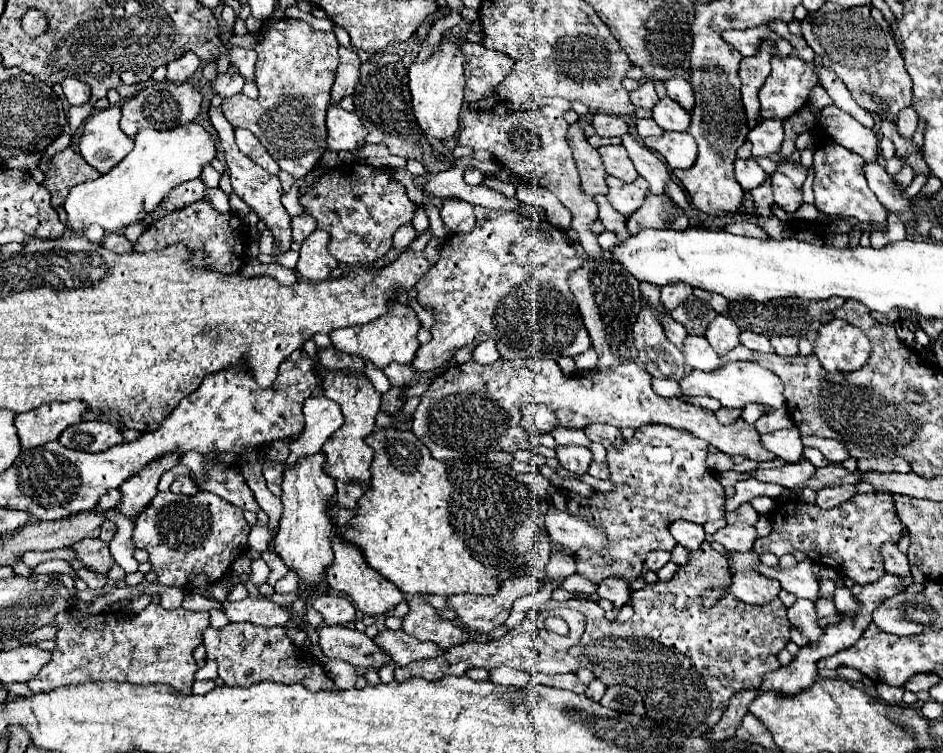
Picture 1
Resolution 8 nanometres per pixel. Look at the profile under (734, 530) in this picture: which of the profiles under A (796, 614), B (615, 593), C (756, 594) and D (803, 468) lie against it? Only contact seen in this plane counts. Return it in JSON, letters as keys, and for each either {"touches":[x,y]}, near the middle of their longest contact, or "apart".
{"A":"apart","B":"apart","C":{"touches":[738,551]},"D":"apart"}

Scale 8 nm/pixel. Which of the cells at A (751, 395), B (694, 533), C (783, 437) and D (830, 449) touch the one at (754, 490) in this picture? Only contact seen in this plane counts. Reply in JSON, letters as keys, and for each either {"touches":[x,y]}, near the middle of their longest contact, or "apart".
{"A":"apart","B":"apart","C":"apart","D":"apart"}

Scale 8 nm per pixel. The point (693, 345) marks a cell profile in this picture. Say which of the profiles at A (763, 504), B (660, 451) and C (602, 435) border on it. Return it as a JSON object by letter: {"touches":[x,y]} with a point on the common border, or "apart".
{"A":"apart","B":"apart","C":"apart"}

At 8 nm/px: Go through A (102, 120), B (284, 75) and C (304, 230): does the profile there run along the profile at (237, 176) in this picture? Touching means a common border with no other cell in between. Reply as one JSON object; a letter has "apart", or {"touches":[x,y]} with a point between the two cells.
{"A":"apart","B":{"touches":[227,118]},"C":{"touches":[290,230]}}

